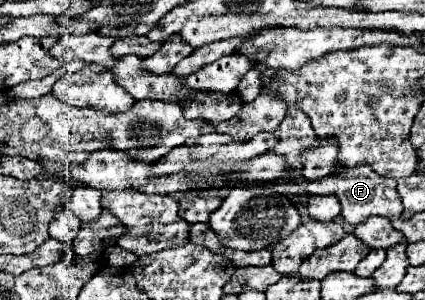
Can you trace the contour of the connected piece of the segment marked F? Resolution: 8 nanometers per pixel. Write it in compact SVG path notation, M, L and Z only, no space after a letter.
M353 167L353 169L343 169L339 175L335 177L323 177L317 181L309 181L305 183L305 195L313 197L313 195L335 195L341 203L341 215L345 219L345 223L349 225L359 225L361 221L367 221L373 215L381 215L381 217L399 217L401 215L401 197L397 193L397 181L395 179L387 179L377 175L373 169L369 167Z

